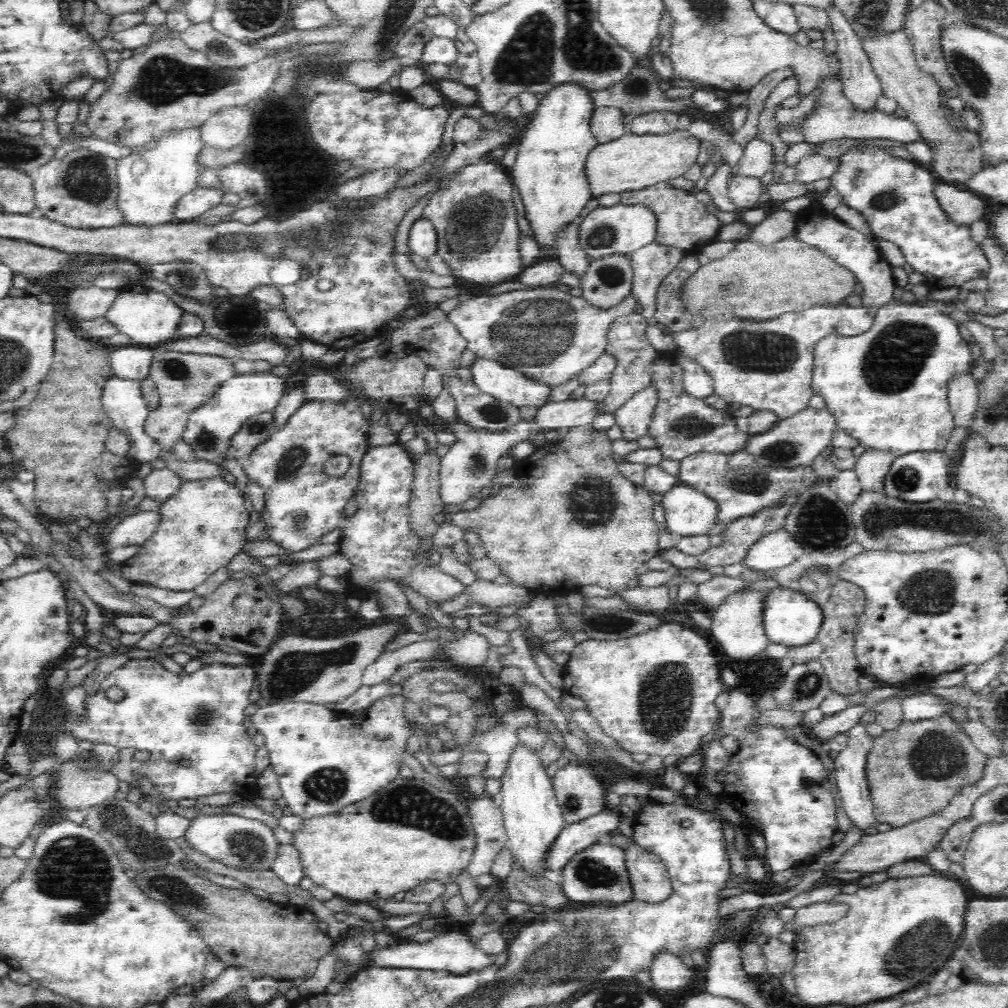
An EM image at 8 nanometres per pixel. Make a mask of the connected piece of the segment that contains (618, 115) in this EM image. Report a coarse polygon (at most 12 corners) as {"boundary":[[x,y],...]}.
{"boundary":[[598,106],[590,127],[599,143],[625,135],[625,115]]}

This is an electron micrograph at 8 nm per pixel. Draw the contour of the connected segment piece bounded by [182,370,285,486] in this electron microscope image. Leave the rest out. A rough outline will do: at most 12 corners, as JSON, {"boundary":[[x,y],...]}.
{"boundary":[[285,377],[230,378],[190,412],[182,439],[200,464],[224,469],[230,438],[270,412]]}

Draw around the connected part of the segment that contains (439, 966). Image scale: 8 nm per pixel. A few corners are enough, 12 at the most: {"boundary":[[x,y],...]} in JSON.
{"boundary":[[458,931],[376,947],[370,966],[484,970],[494,958]]}

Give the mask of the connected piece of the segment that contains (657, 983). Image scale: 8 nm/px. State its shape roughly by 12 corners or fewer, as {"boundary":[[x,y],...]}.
{"boundary":[[661,953],[649,974],[655,989],[690,984],[693,970],[680,958]]}

